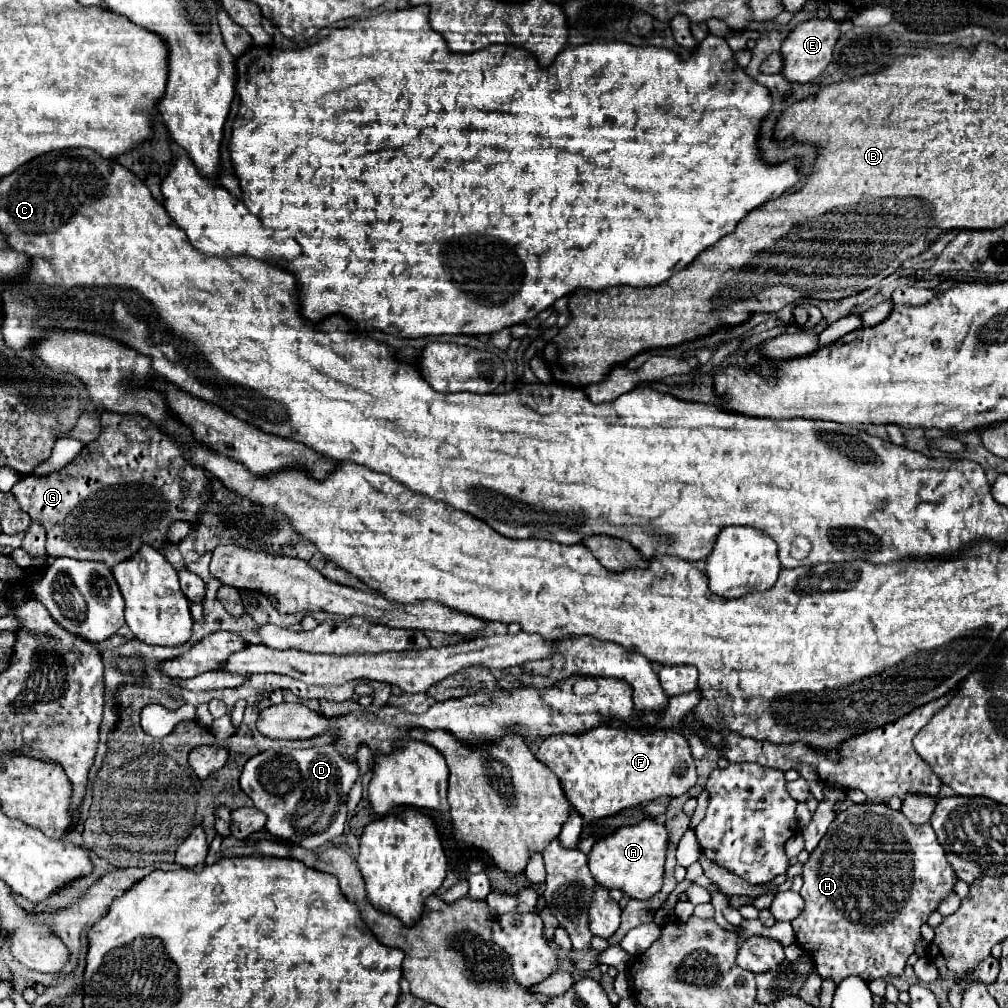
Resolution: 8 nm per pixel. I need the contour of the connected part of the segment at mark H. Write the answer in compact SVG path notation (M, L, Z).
M853 804L841 818L851 832L827 832L819 846L803 864L803 888L799 894L805 900L803 912L791 922L797 934L797 944L815 962L821 978L841 982L847 976L861 976L865 982L885 976L901 976L907 958L913 954L919 938L919 928L937 908L939 900L953 890L955 872L947 862L943 846L937 842L931 824L911 824L901 812L887 804Z

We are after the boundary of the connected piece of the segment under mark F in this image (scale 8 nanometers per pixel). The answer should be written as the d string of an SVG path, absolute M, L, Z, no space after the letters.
M599 726L587 730L585 734L549 736L539 744L535 756L557 774L567 800L587 820L613 816L623 808L639 806L659 796L671 796L671 798L681 796L697 782L695 760L691 756L687 740L681 736L679 730L655 730L651 734L637 734L637 732L615 730L609 726Z

